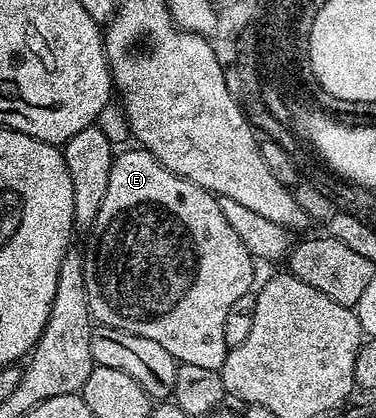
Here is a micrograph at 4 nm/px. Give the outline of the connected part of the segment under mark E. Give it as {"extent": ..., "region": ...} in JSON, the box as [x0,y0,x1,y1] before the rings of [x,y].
{"extent":[82,146,256,371],"region":[[[134,146],[131,152],[119,151],[114,158],[112,174],[108,178],[108,190],[104,193],[104,202],[100,202],[100,214],[96,214],[96,222],[92,229],[94,245],[85,249],[82,269],[84,282],[88,286],[88,306],[90,315],[99,325],[108,328],[119,328],[144,338],[152,338],[152,342],[160,342],[168,354],[172,354],[179,364],[192,363],[193,366],[204,366],[207,370],[219,371],[226,360],[228,351],[224,342],[224,321],[232,302],[240,298],[240,294],[251,291],[254,284],[254,267],[256,261],[250,251],[240,242],[236,230],[228,226],[228,218],[224,218],[224,210],[218,205],[219,197],[213,192],[204,190],[184,178],[180,178],[172,170],[168,170],[152,153],[141,146]]]}

